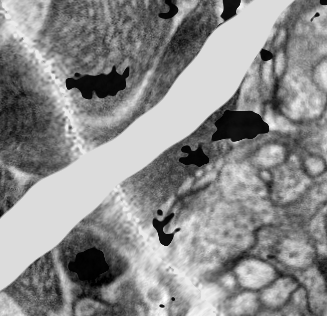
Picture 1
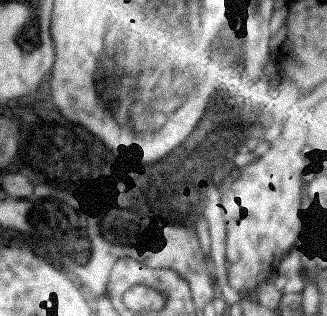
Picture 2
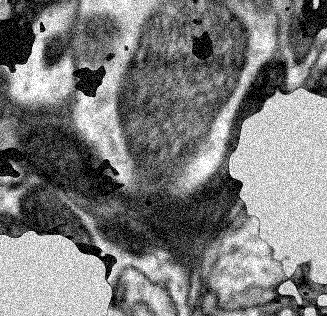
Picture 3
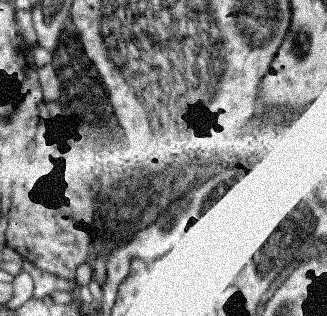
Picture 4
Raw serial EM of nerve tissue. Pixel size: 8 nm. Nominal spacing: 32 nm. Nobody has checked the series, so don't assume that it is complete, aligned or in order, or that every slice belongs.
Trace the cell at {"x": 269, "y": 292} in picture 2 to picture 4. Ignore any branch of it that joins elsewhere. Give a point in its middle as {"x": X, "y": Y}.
{"x": 23, "y": 285}

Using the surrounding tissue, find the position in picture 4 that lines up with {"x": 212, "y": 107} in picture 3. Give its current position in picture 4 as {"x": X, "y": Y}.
{"x": 130, "y": 74}

